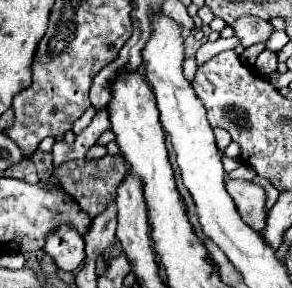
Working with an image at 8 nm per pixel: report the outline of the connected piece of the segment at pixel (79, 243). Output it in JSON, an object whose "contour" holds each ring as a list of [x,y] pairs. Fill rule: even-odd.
{"contour":[[[56,229],[44,245],[44,251],[54,257],[54,263],[62,271],[74,271],[84,261],[84,239],[74,229]]]}

